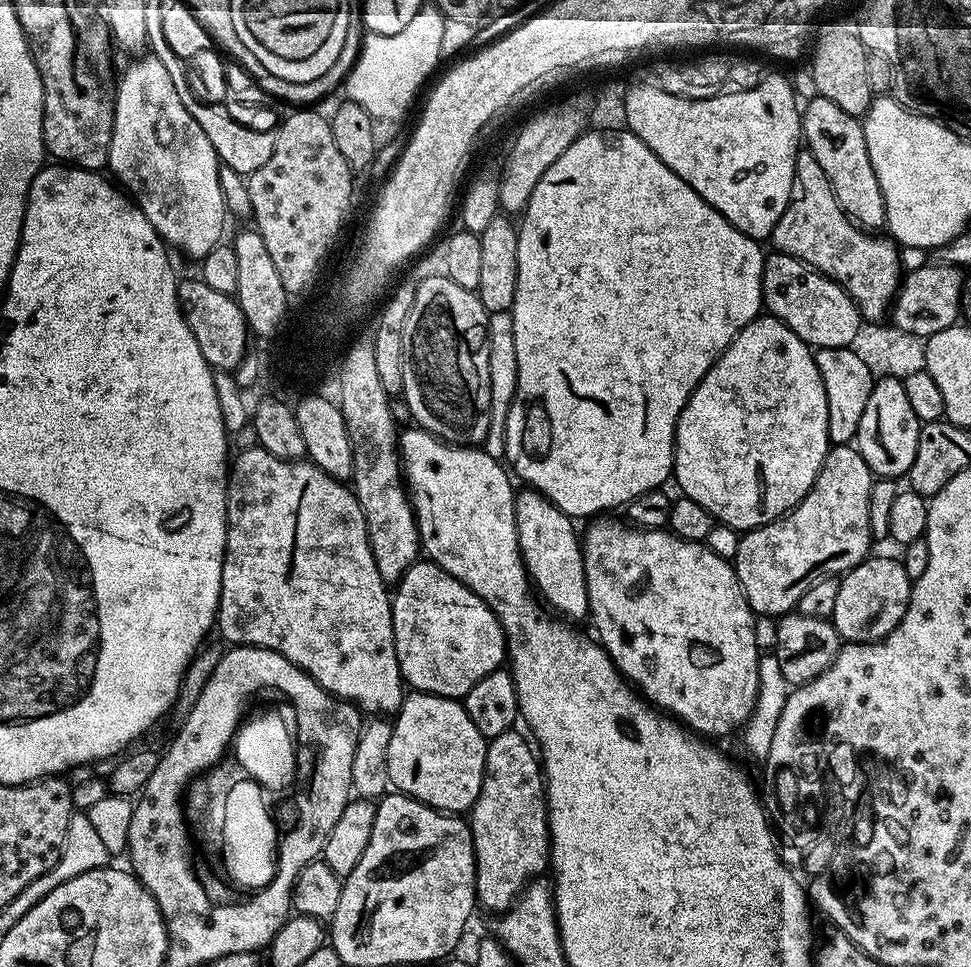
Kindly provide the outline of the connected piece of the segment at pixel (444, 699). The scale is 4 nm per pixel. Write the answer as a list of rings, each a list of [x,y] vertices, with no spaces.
[[[409,691],[400,704],[400,711],[395,713],[390,750],[388,751],[388,778],[395,791],[421,800],[439,812],[464,814],[472,809],[478,794],[482,790],[482,778],[486,766],[488,745],[484,736],[470,722],[463,703],[450,696],[435,696],[429,692]]]

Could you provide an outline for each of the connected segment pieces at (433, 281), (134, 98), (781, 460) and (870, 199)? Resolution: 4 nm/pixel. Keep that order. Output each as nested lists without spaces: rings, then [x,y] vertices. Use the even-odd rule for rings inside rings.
[[[447,274],[428,276],[421,284],[415,285],[416,297],[410,306],[410,314],[406,314],[406,326],[402,326],[402,400],[408,403],[408,412],[413,416],[419,427],[425,428],[447,444],[462,444],[465,446],[483,445],[488,427],[490,426],[490,362],[488,361],[488,318],[490,313],[482,306],[480,297],[475,292],[466,290],[466,286],[458,286]]]
[[[144,54],[133,60],[116,88],[107,171],[113,172],[115,183],[146,214],[165,245],[199,262],[223,237],[226,211],[219,182],[221,162],[202,126],[182,106],[159,58]]]
[[[761,314],[755,320],[751,320],[743,330],[726,346],[726,350],[706,370],[702,382],[690,394],[686,406],[676,423],[676,458],[674,461],[674,484],[681,489],[683,495],[689,496],[702,510],[710,510],[710,514],[719,523],[735,528],[737,532],[743,534],[749,532],[751,528],[757,528],[763,524],[770,523],[784,516],[805,496],[814,486],[818,478],[818,470],[826,458],[830,441],[828,438],[828,427],[826,426],[826,390],[822,386],[820,371],[816,365],[816,358],[813,349],[790,326],[783,324],[778,317],[771,314]]]
[[[819,94],[813,95],[813,100],[803,105],[802,108],[802,140],[807,151],[818,158],[818,166],[822,166],[822,174],[830,182],[836,195],[836,201],[842,210],[852,219],[852,223],[865,230],[880,230],[885,227],[886,203],[883,201],[882,189],[875,178],[874,167],[871,166],[870,154],[867,153],[866,134],[864,125],[857,117],[851,116],[840,106],[830,102]]]

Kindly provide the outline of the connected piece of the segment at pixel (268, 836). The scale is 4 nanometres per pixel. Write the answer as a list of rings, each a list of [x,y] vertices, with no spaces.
[[[245,778],[234,788],[231,801],[232,818],[228,818],[226,857],[220,860],[234,884],[246,890],[266,887],[273,880],[278,862],[280,843],[278,830],[270,814],[263,786],[251,778]]]

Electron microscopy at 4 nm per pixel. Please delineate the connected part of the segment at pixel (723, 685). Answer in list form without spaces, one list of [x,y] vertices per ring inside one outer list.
[[[596,518],[591,521],[592,524],[588,529],[583,529],[582,532],[582,547],[584,549],[584,569],[586,570],[586,586],[588,587],[588,616],[592,624],[596,627],[595,635],[598,637],[599,643],[603,644],[604,648],[608,652],[608,656],[614,662],[614,666],[619,670],[621,676],[633,685],[637,692],[648,701],[649,704],[655,706],[657,709],[663,710],[665,713],[671,714],[675,719],[679,720],[685,728],[699,734],[704,738],[716,738],[712,736],[728,736],[732,731],[743,729],[744,724],[752,717],[752,711],[756,708],[756,699],[758,698],[758,662],[762,655],[762,649],[756,645],[756,624],[754,619],[754,613],[752,607],[748,605],[748,599],[744,597],[744,591],[742,586],[738,582],[736,577],[736,569],[731,563],[722,558],[718,558],[718,554],[714,554],[714,550],[708,548],[707,543],[704,542],[690,542],[689,540],[683,540],[675,536],[670,530],[659,528],[653,532],[645,532],[639,528],[632,527],[631,524],[620,520],[608,520],[612,518]]]

